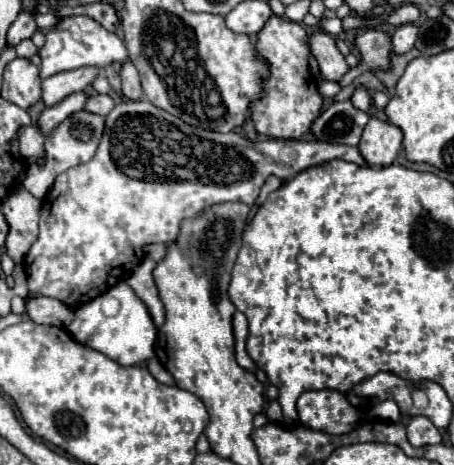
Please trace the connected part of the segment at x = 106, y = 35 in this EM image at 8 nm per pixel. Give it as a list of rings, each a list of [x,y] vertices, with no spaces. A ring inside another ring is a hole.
[[[89,16],[61,18],[61,22],[47,34],[45,46],[41,48],[39,56],[41,56],[41,78],[49,78],[57,72],[75,70],[75,68],[83,68],[83,66],[105,68],[113,62],[123,64],[129,60],[123,40],[115,32],[105,30],[99,22]]]

